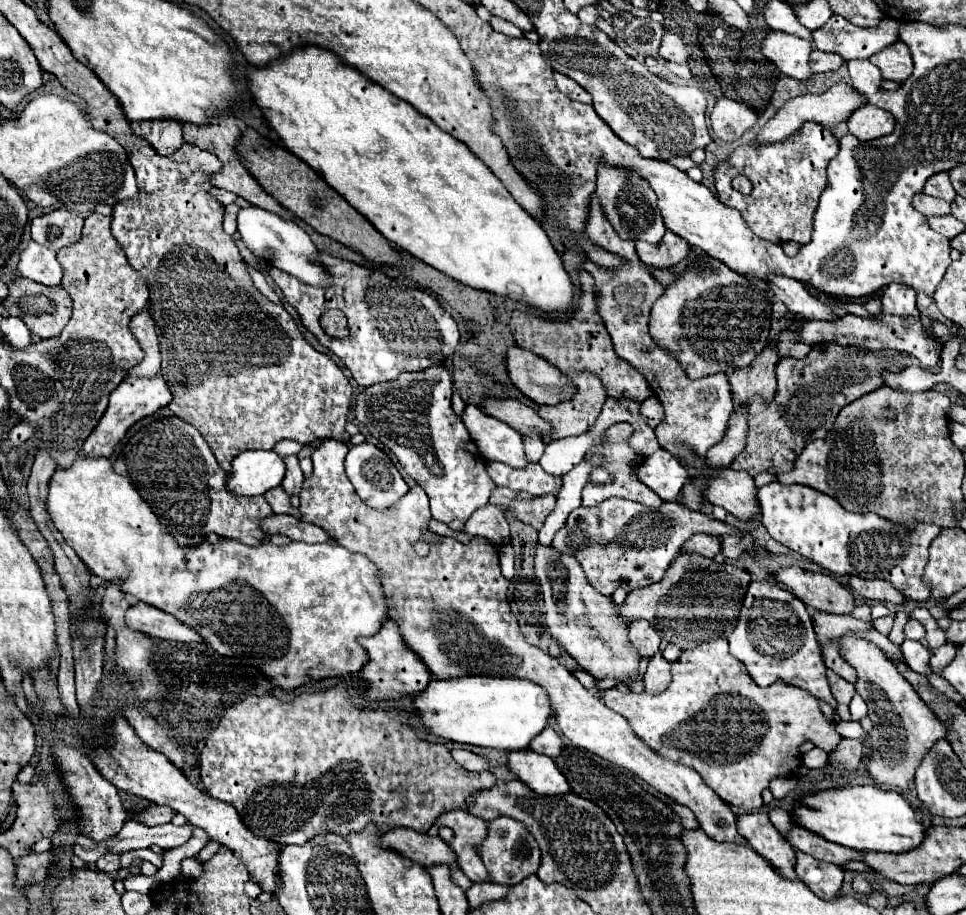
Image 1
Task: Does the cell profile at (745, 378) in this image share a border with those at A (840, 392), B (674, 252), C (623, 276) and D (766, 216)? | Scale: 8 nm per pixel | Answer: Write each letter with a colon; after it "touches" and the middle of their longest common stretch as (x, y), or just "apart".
A: touches (775, 387)
B: apart
C: touches (730, 391)
D: apart

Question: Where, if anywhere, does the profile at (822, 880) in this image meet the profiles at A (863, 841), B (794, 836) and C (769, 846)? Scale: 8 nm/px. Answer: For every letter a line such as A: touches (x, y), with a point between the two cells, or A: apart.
A: apart
B: touches (819, 859)
C: touches (795, 865)

